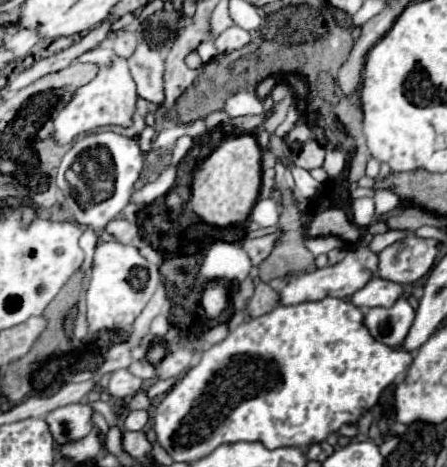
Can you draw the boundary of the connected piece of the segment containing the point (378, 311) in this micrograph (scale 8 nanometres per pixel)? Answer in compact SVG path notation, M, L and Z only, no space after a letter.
M399 299L391 307L373 307L365 313L365 325L369 327L371 335L389 347L403 345L413 319L415 311L407 299Z

